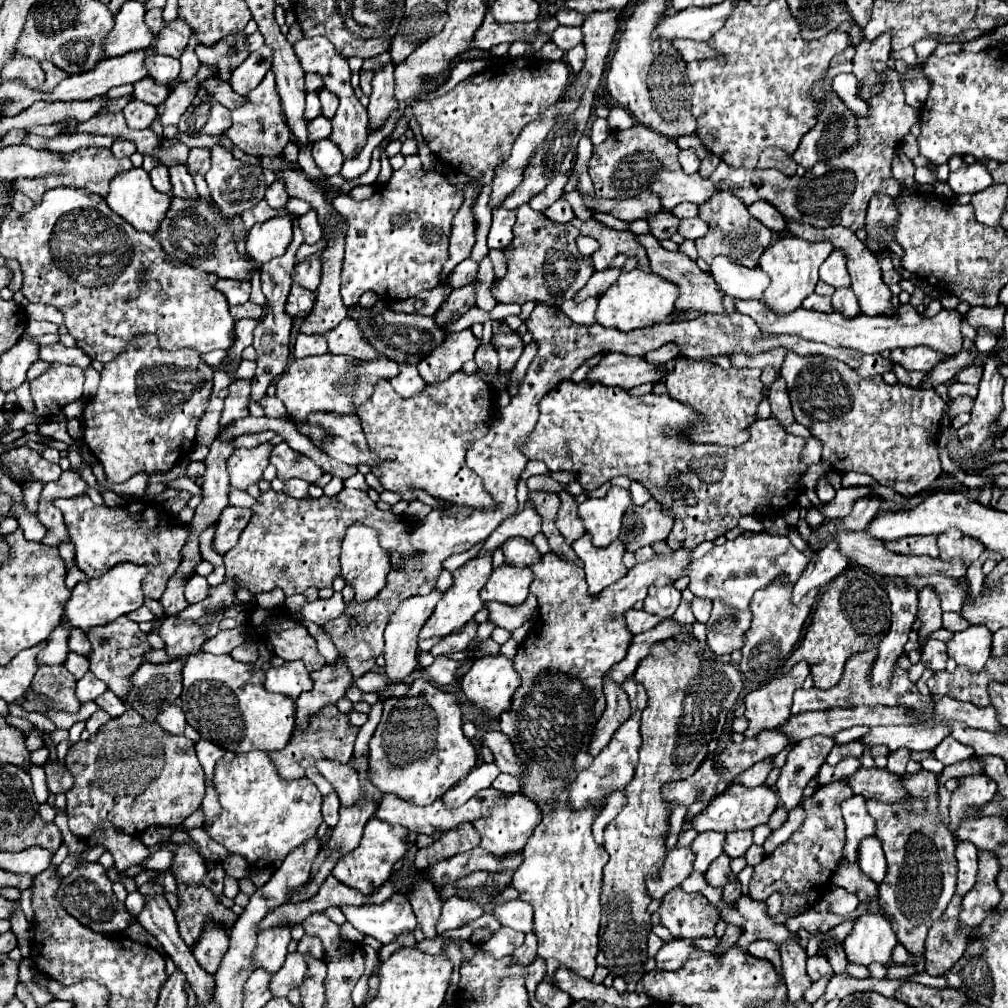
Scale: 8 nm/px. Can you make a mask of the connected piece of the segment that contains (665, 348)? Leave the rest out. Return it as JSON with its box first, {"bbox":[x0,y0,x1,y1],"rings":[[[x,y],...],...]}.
{"bbox":[644,343,678,365],"rings":[[[666,343],[666,345],[662,345],[660,349],[650,351],[650,353],[648,353],[644,359],[648,359],[648,363],[662,365],[662,363],[672,361],[676,355],[678,355],[678,347],[676,347],[676,343]]]}

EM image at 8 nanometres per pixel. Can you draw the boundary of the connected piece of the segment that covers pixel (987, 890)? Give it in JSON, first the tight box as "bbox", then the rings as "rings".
{"bbox":[960,851,1000,929],"rings":[[[978,851],[980,871],[976,877],[976,887],[962,899],[962,913],[960,923],[974,929],[984,921],[988,911],[1000,903],[1000,889],[996,885],[996,877],[1000,873],[1000,863],[996,853],[992,851]]]}

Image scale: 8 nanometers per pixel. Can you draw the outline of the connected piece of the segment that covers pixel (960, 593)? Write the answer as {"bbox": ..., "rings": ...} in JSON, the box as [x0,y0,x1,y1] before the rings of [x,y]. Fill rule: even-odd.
{"bbox":[906,575,968,613],"rings":[[[930,575],[930,577],[910,577],[906,579],[912,587],[934,587],[936,593],[940,595],[940,601],[942,601],[942,611],[954,611],[954,613],[960,613],[962,609],[962,603],[968,595],[966,591],[966,585],[962,579],[950,579],[950,577],[944,577],[944,575]]]}

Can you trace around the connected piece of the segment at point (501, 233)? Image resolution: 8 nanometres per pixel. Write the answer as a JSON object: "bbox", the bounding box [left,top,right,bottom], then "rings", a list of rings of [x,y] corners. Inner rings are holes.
{"bbox":[488,209,516,249],"rings":[[[494,209],[492,211],[492,229],[488,233],[488,247],[490,249],[504,249],[512,241],[512,227],[516,223],[516,213],[508,209]]]}

